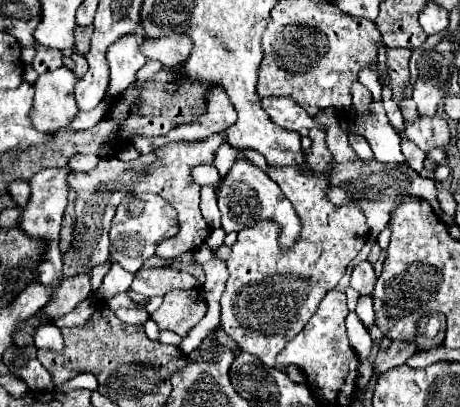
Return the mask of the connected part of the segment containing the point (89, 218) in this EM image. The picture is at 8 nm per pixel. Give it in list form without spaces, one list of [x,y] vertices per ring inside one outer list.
[[[211,135],[201,141],[189,141],[189,143],[167,143],[165,147],[159,147],[151,151],[149,155],[139,157],[135,161],[120,161],[116,157],[104,159],[99,162],[94,170],[89,173],[73,171],[69,175],[69,185],[77,193],[75,201],[75,233],[73,233],[73,247],[63,255],[65,257],[65,277],[77,275],[79,271],[91,271],[95,265],[109,259],[109,227],[111,219],[117,211],[117,205],[121,199],[129,193],[157,193],[167,199],[173,209],[179,215],[179,231],[175,237],[171,237],[171,243],[161,243],[157,247],[157,257],[169,259],[173,255],[181,255],[181,251],[195,251],[199,249],[207,237],[211,235],[209,223],[203,219],[199,209],[199,193],[201,185],[197,185],[191,177],[191,171],[197,165],[213,165],[215,163],[215,151],[225,143],[221,135]]]

